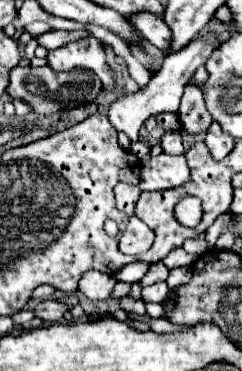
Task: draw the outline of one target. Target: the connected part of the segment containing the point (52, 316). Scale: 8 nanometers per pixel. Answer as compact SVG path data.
M43 300L43 302L39 302L33 310L35 310L35 314L37 314L41 320L45 320L45 322L49 322L49 324L55 324L55 322L61 322L61 320L63 320L63 314L69 312L71 306L67 306L67 304L63 304L63 302L57 302L57 300Z

